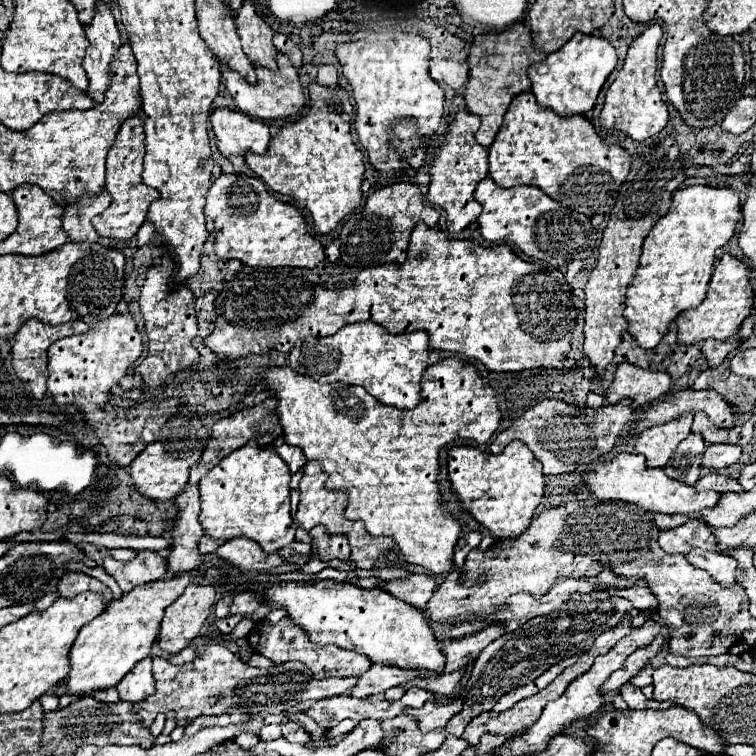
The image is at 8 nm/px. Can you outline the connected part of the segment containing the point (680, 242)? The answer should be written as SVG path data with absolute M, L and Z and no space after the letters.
M693 185L675 191L669 213L645 237L639 271L627 287L627 331L641 349L653 349L681 311L697 307L705 299L717 251L731 239L737 221L739 195L731 187Z

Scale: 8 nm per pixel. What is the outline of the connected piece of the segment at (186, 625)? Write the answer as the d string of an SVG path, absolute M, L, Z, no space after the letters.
M189 585L185 593L167 607L161 623L159 645L171 655L183 651L199 633L215 603L215 587Z

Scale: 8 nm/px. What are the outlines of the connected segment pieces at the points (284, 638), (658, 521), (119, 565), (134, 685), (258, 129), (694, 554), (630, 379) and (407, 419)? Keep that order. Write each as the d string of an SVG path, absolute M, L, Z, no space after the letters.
M287 617L281 619L279 623L267 622L262 620L259 622L259 627L255 627L249 637L247 637L249 645L253 647L255 653L261 653L265 655L267 659L271 659L273 663L285 663L285 661L301 661L305 663L315 679L323 679L323 677L347 677L347 675L355 675L355 677L361 677L369 667L371 667L371 661L365 657L365 655L359 655L359 653L353 653L353 651L345 651L345 649L339 649L337 645L315 645L307 639L307 633L301 631L299 627L295 627Z
M655 515L655 525L659 529L671 529L677 525L683 525L691 519L691 515Z
M139 551L133 561L117 561L113 557L103 557L103 569L107 575L111 575L121 591L125 593L125 587L145 585L149 581L165 579L167 567L165 557L161 557L155 551Z
M147 657L141 663L137 663L137 667L133 667L133 671L125 675L125 679L121 679L121 683L117 685L117 691L119 691L121 701L129 701L129 703L145 701L155 691L151 659Z
M219 107L211 113L213 133L221 155L245 155L247 151L265 153L269 145L269 125L255 121L241 111Z
M691 549L687 555L687 561L699 569L705 569L717 583L725 585L733 585L737 583L735 579L735 569L737 569L737 561L731 555L721 555L721 553L713 553L713 551L703 551L703 549Z
M621 363L615 371L615 379L605 393L609 405L631 399L633 407L645 407L651 401L657 401L671 389L671 377L665 371L647 371L629 363Z
M447 357L425 369L421 379L421 401L415 409L395 409L373 399L363 387L351 387L345 383L321 385L307 375L299 375L289 367L271 367L267 373L267 385L275 391L279 401L277 411L283 425L283 439L289 445L303 449L307 459L315 459L329 473L325 483L331 491L345 491L349 505L345 509L347 519L361 519L373 537L389 535L395 539L399 553L405 561L421 565L433 575L443 575L455 569L453 549L461 537L461 525L445 511L441 503L437 473L439 449L455 439L473 439L479 445L487 443L501 425L501 413L497 407L497 393L483 383L477 369L457 357Z

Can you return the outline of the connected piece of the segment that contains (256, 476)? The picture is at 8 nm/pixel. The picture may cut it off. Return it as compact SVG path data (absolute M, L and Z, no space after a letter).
M249 441L215 465L201 481L201 515L199 523L213 539L229 541L247 537L261 545L265 553L275 553L295 539L297 525L289 515L289 481L287 463L273 451Z

